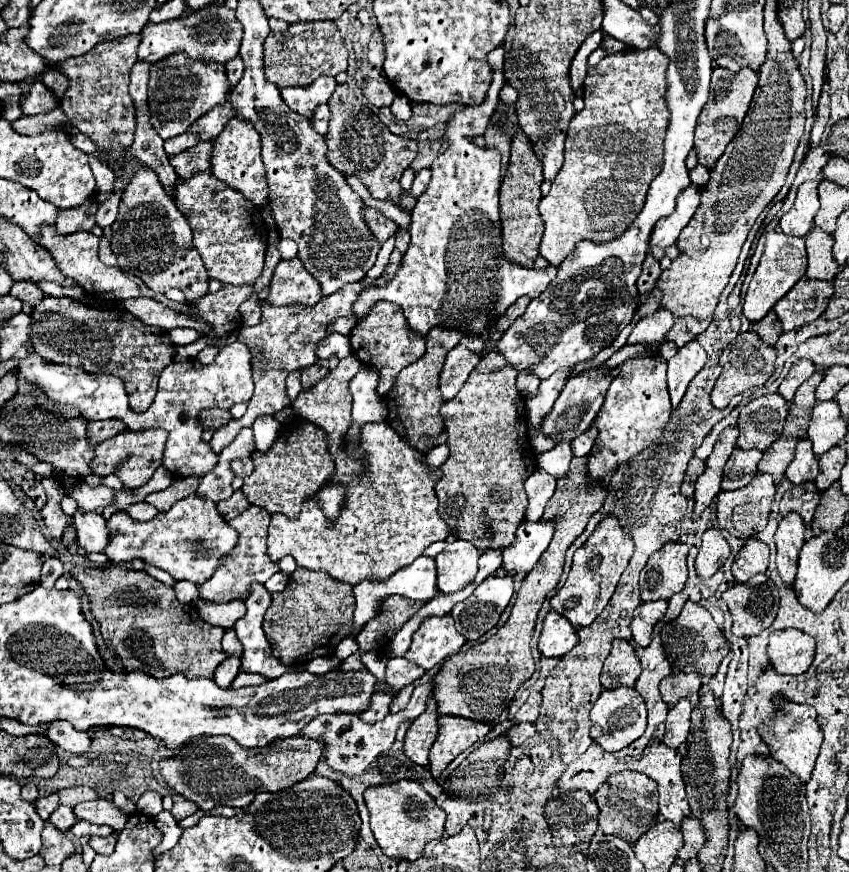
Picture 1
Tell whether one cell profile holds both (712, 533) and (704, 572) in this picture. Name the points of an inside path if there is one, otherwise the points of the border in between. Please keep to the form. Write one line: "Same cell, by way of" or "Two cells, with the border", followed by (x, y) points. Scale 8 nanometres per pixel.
Same cell, by way of (714, 553)

